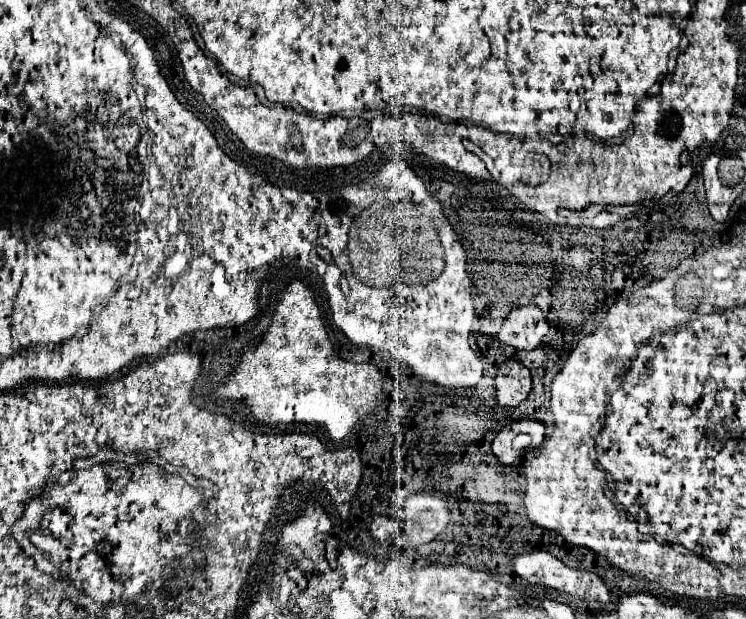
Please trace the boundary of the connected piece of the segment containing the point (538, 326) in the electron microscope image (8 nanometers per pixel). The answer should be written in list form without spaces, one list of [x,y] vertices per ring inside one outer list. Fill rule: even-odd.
[[[537,306],[515,308],[501,320],[501,330],[495,334],[495,340],[501,346],[509,346],[515,350],[535,350],[545,340],[545,336],[549,334],[549,326],[551,326],[549,318]]]

